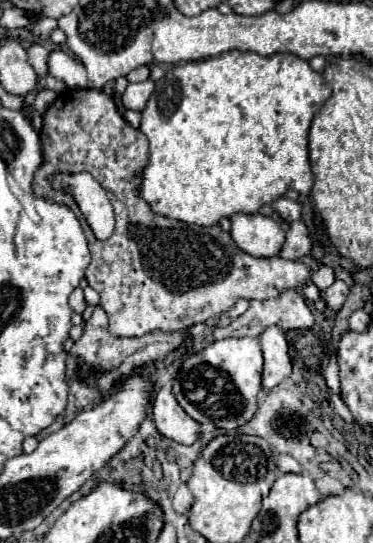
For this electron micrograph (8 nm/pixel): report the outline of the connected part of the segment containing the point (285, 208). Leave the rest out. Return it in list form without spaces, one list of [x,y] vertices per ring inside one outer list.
[[[281,196],[281,198],[273,200],[271,206],[273,206],[273,210],[275,210],[283,220],[287,220],[287,222],[295,222],[295,220],[301,218],[301,206],[299,206],[295,200],[289,200],[289,198]]]

